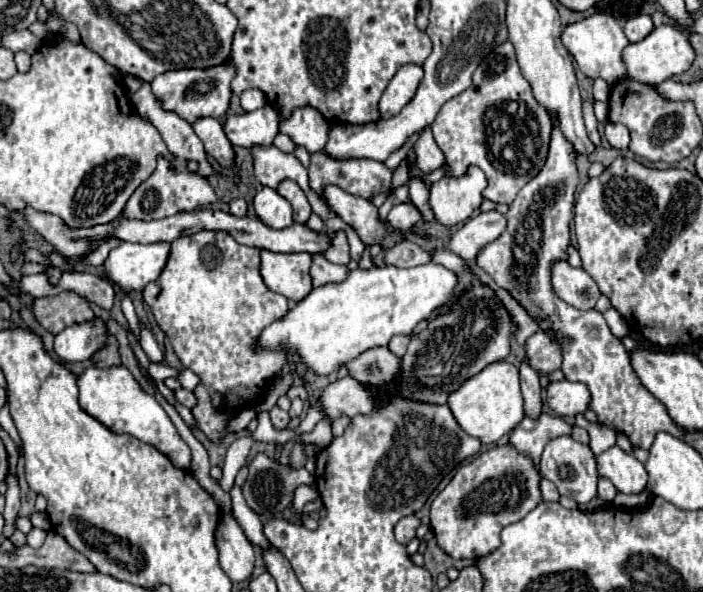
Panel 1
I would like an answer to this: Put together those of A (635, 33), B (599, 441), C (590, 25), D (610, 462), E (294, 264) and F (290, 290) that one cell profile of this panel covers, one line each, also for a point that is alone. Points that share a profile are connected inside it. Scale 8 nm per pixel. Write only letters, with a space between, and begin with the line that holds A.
A
B
C
D
E F

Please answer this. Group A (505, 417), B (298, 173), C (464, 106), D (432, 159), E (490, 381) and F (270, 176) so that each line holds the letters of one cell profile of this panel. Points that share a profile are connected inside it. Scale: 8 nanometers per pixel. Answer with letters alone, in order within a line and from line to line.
A E
B F
C
D

